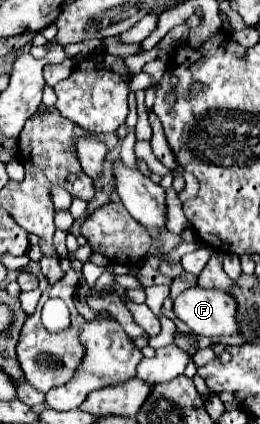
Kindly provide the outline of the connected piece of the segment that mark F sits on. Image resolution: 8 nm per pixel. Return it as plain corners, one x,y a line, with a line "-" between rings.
190,287
174,299
176,317
198,335
234,335
238,323
234,319
232,295
218,289

